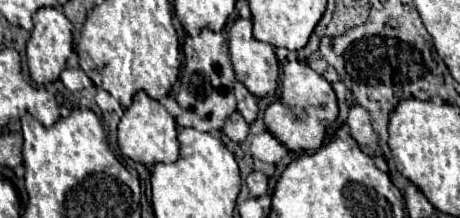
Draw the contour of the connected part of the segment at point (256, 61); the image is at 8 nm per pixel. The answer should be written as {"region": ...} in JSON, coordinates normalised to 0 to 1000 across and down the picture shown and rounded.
{"region":[[[517,83],[498,138],[496,202],[509,339],[535,394],[535,413],[561,450],[596,431],[600,394],[604,394],[604,330],[609,330],[604,275],[596,248],[596,211],[587,211],[578,193],[561,193],[548,174],[548,92]]]}

